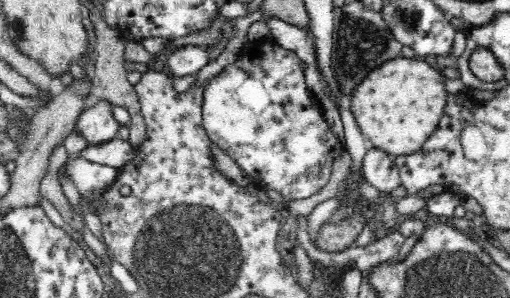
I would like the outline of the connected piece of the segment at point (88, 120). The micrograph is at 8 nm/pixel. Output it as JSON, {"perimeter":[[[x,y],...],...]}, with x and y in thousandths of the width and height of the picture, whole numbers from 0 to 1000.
{"perimeter":[[[204,329],[184,332],[176,342],[149,406],[149,430],[169,460],[173,487],[224,466],[233,423],[231,403],[224,393],[222,346]]]}

